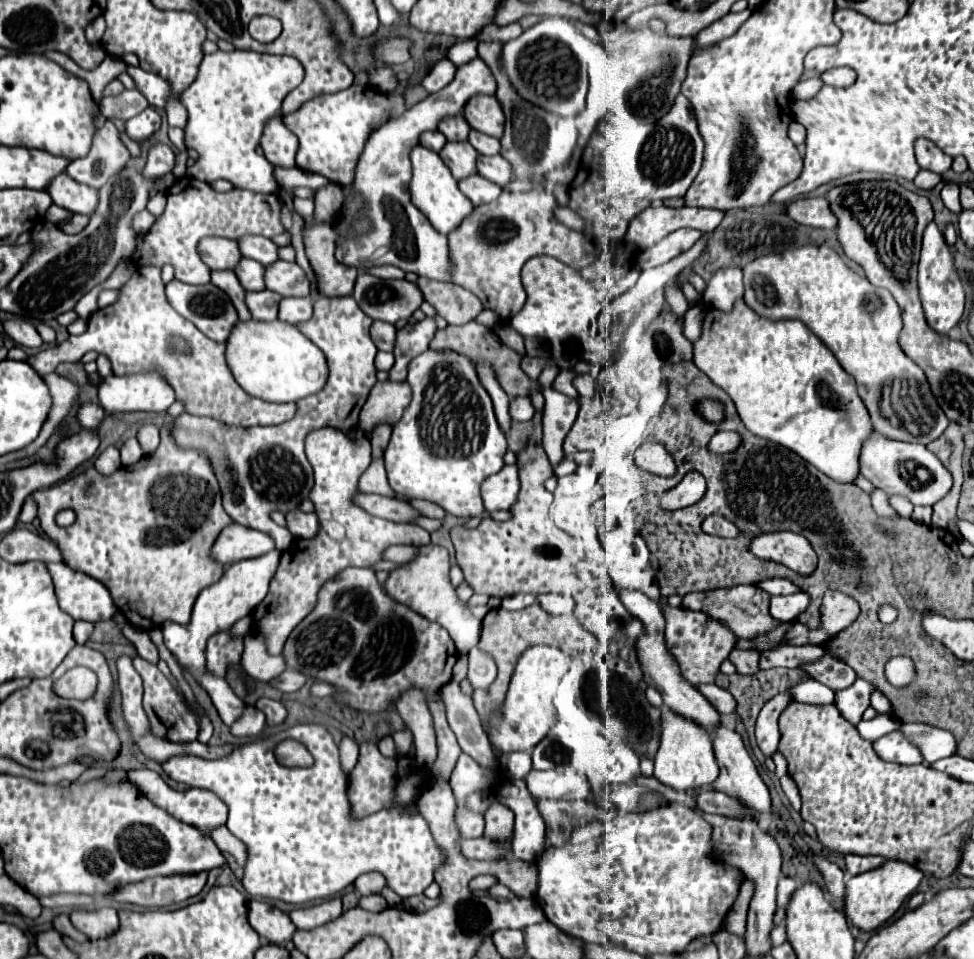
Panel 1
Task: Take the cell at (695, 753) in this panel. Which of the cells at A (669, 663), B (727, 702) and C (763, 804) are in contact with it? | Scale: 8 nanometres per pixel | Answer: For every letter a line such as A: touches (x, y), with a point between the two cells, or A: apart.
A: touches (688, 717)
B: apart
C: touches (715, 760)

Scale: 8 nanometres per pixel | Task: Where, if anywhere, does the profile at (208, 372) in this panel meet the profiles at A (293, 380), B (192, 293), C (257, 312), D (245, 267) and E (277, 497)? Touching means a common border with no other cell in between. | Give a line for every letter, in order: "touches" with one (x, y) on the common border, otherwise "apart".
A: touches (244, 389)
B: touches (189, 319)
C: apart
D: apart
E: touches (242, 426)

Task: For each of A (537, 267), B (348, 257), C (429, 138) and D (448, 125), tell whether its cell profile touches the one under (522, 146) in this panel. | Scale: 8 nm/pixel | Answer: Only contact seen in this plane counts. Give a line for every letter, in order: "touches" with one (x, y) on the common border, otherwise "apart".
A: apart
B: touches (491, 73)
C: apart
D: apart

